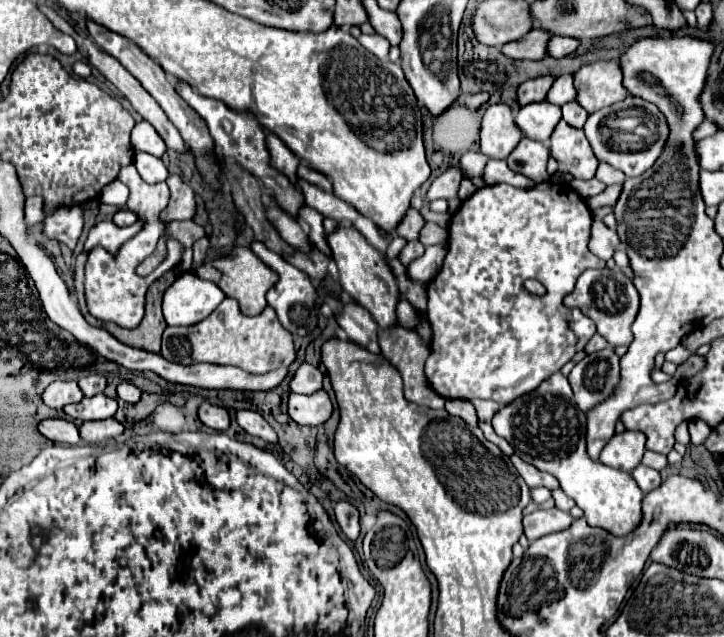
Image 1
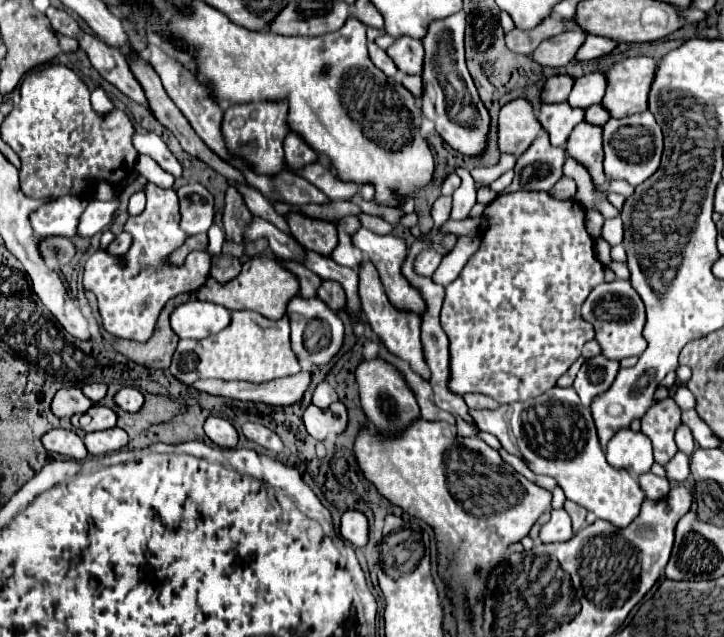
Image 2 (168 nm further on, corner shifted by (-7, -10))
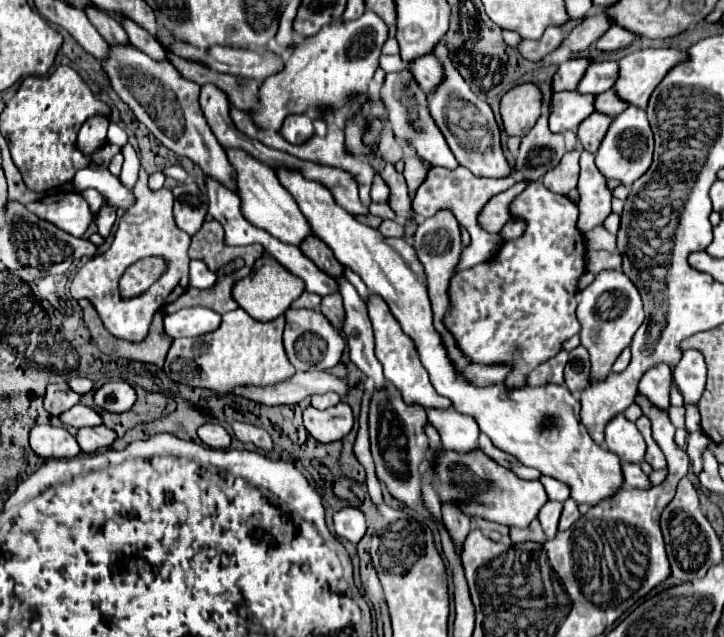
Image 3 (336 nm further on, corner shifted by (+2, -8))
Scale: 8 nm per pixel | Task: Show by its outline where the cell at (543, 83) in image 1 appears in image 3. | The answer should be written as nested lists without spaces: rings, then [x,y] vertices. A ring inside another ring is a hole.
[[[584,57],[564,61],[560,65],[560,69],[556,71],[556,75],[554,75],[554,81],[552,81],[554,91],[574,91],[578,87],[580,79],[584,77],[584,73],[586,73],[590,63],[592,61],[584,59]]]

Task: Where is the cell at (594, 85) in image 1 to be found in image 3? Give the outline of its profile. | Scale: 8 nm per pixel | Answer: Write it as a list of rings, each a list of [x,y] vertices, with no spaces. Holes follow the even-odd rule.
[[[662,47],[630,53],[620,59],[620,77],[614,89],[630,105],[646,109],[652,91],[666,77],[668,69],[684,61],[688,61],[688,51],[684,49]]]

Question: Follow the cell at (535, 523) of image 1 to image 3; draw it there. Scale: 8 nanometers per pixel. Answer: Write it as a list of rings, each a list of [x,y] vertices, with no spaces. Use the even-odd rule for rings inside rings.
[[[548,501],[538,513],[538,521],[540,521],[540,525],[542,525],[548,539],[552,539],[558,531],[560,513],[562,513],[562,503],[560,501]]]

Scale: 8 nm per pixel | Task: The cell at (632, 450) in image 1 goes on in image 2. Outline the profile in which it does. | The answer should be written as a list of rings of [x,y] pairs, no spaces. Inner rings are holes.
[[[621,429],[607,445],[607,461],[611,467],[623,467],[631,475],[647,473],[653,465],[651,441],[643,433]]]

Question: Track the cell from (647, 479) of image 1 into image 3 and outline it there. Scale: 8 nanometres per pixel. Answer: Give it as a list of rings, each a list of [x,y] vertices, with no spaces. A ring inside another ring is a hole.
[[[622,463],[622,475],[624,475],[626,487],[638,487],[638,489],[650,487],[648,475],[644,475],[644,471],[640,469],[638,463]]]

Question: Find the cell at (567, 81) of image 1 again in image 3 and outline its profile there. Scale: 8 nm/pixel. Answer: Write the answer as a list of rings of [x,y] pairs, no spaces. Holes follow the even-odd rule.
[[[600,61],[600,63],[592,63],[584,75],[584,79],[578,85],[580,93],[604,93],[608,89],[612,89],[612,85],[616,83],[618,77],[618,61]]]

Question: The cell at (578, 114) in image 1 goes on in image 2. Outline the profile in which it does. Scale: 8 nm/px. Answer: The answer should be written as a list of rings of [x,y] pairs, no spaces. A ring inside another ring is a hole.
[[[593,105],[585,109],[585,121],[593,125],[603,125],[609,119],[609,113],[601,105]]]

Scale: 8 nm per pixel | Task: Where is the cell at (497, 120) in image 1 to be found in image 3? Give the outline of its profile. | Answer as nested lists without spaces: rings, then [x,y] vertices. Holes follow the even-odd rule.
[[[522,83],[510,89],[500,103],[506,133],[524,137],[540,117],[540,109],[542,109],[542,91],[536,83]]]

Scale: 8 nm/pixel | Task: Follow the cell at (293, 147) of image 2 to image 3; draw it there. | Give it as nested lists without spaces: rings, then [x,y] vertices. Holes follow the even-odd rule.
[[[292,115],[284,119],[284,125],[280,129],[282,137],[294,145],[304,143],[306,139],[310,139],[314,135],[314,127],[312,127],[312,119],[308,115]]]

